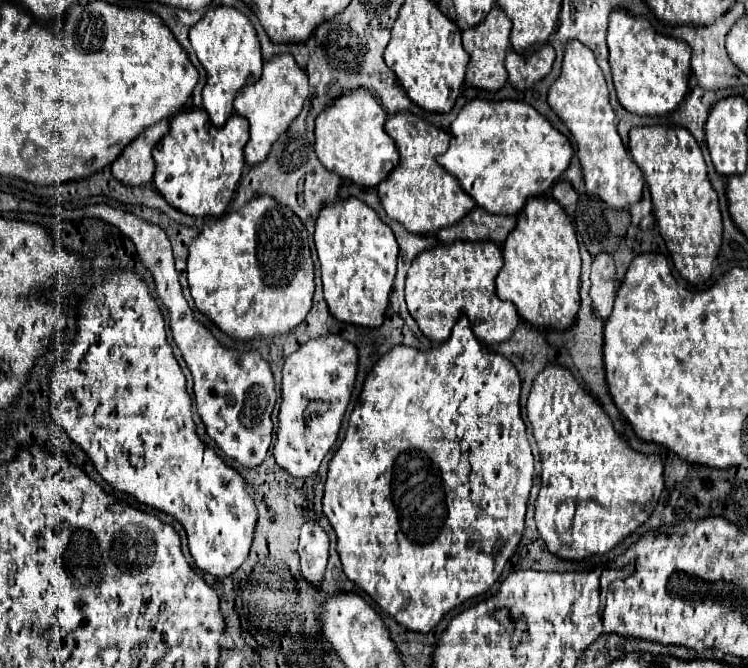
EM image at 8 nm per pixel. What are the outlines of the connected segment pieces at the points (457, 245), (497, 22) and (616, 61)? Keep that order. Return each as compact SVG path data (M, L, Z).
M455 241L451 245L437 245L419 253L407 273L405 301L423 335L437 343L447 341L463 313L471 321L473 333L483 345L507 341L521 319L513 303L501 301L495 295L495 277L501 265L501 249L491 241Z
M495 5L489 15L479 23L463 31L463 47L471 55L471 61L467 65L467 81L473 87L487 89L487 91L499 91L507 83L507 69L505 69L505 53L509 49L509 33L511 33L511 21L507 15Z
M625 9L611 11L607 29L609 65L619 103L635 115L665 115L671 113L689 91L689 59L691 47L683 39L657 33L651 23Z

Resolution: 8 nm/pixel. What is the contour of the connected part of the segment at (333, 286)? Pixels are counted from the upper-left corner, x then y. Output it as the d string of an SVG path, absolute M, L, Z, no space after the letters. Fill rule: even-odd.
M357 197L327 203L315 223L315 247L319 253L323 291L329 311L343 323L379 327L389 305L397 267L397 243L393 231L369 205Z

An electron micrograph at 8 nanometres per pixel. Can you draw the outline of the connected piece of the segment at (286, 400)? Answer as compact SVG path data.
M321 335L303 343L285 359L283 401L278 413L277 465L291 477L317 473L321 461L337 441L343 415L349 407L359 365L359 351L341 335Z

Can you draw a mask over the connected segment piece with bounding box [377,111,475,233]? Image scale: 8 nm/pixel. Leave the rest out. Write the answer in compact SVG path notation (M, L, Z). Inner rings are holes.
M403 111L387 119L385 131L401 155L395 171L377 185L381 205L391 219L399 221L411 233L435 233L441 227L457 223L475 207L475 201L461 189L457 179L437 163L437 155L449 147L449 135L443 133L443 129L421 121L411 111Z

